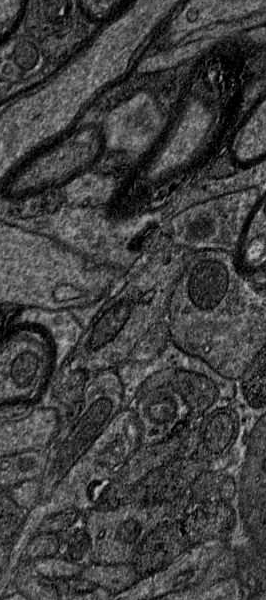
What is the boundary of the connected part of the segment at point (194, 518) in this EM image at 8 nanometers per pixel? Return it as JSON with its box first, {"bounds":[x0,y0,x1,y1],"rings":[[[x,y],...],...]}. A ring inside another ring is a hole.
{"bounds":[181,501,235,546],"rings":[[[209,501],[196,508],[181,523],[189,546],[215,539],[225,541],[235,524],[228,502]]]}

